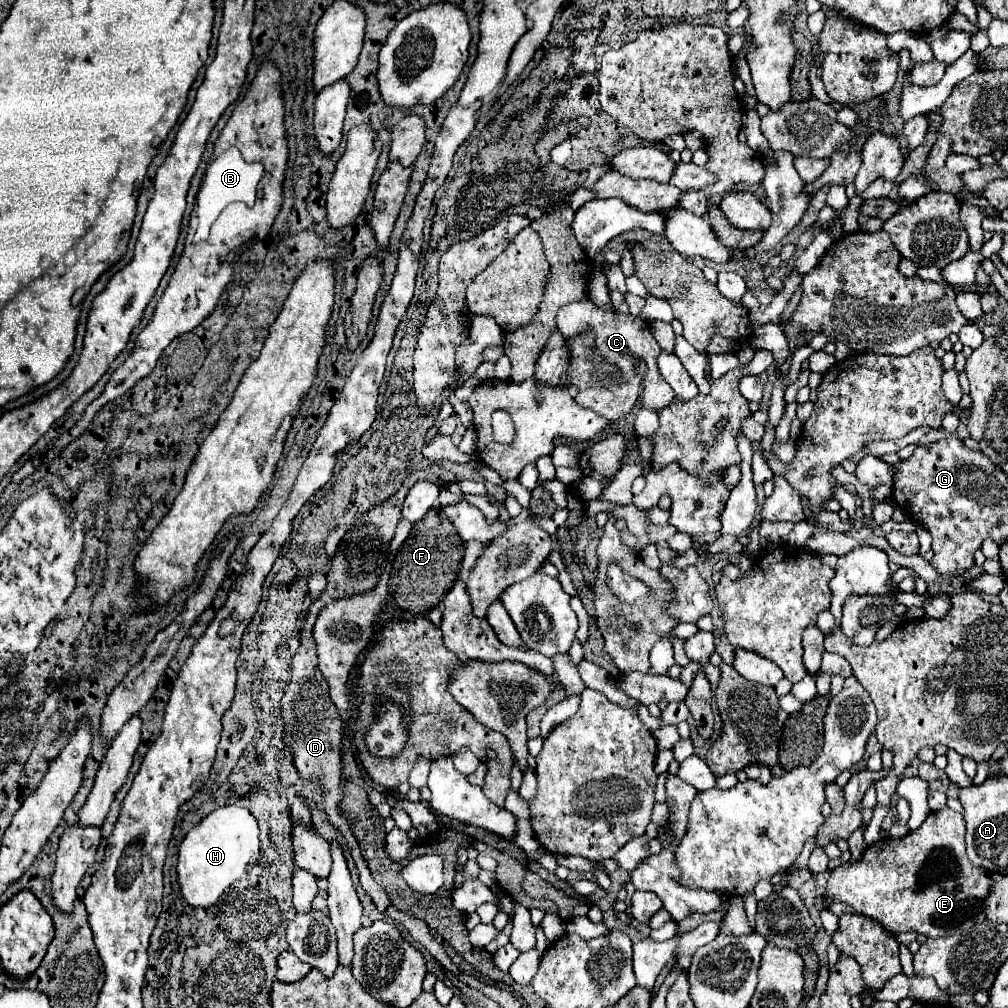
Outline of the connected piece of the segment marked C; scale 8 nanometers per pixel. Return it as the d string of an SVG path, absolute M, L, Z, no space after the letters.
M583 299L579 303L569 303L567 307L561 307L557 313L557 327L565 337L575 337L575 333L583 333L585 329L595 333L593 351L603 359L603 363L615 365L619 371L621 383L611 383L609 387L587 387L577 393L575 401L591 411L597 411L609 421L617 421L623 415L627 415L635 405L661 411L675 399L675 391L671 385L661 377L657 367L657 357L661 353L659 343L655 341L651 327L641 317L633 317L631 313L619 313L615 309L603 311L599 309L591 299Z

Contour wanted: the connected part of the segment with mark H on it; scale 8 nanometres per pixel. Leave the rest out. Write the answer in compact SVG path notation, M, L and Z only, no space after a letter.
M225 805L197 823L179 847L179 887L185 901L193 907L213 905L230 887L247 873L247 861L259 859L259 827L249 809Z

